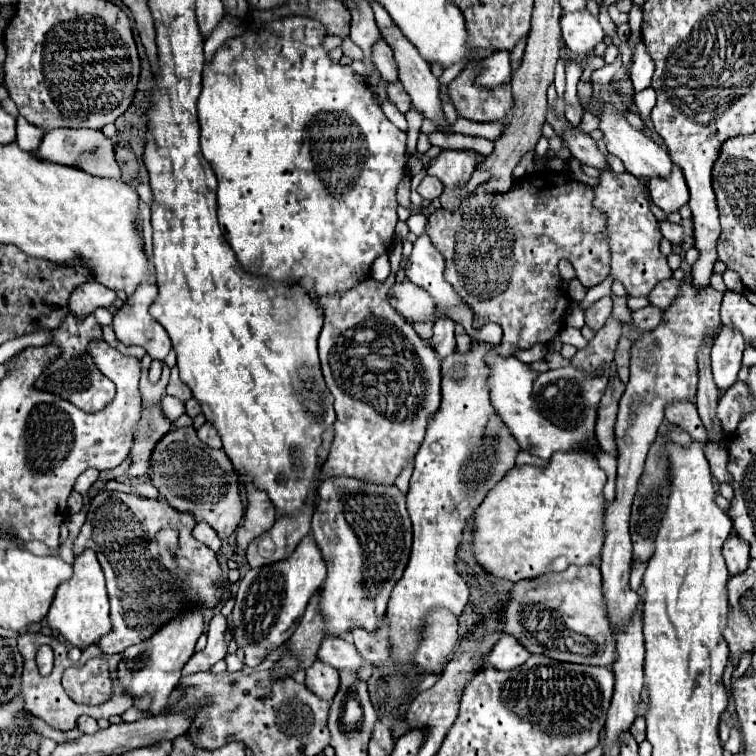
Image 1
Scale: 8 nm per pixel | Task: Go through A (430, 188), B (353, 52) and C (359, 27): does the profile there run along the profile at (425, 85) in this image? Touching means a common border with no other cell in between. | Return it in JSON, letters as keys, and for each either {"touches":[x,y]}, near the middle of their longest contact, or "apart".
{"A":"apart","B":"apart","C":{"touches":[375,20]}}

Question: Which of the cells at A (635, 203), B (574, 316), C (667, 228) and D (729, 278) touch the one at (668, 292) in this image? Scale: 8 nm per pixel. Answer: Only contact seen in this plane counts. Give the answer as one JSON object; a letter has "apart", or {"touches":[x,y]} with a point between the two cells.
{"A":{"touches":[656,284]},"B":"apart","C":"apart","D":"apart"}

